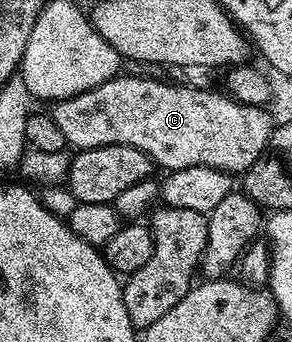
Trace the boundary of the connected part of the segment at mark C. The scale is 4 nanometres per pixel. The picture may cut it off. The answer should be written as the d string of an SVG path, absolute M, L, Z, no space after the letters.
M124 77L111 78L108 82L98 84L98 88L62 100L51 107L54 124L62 128L62 136L66 136L69 147L81 151L104 145L130 145L152 158L157 167L165 166L163 169L168 172L205 166L224 170L233 176L243 175L269 149L274 121L263 106L235 102L224 92L215 94L212 90L175 86L172 82L159 82L156 78Z

